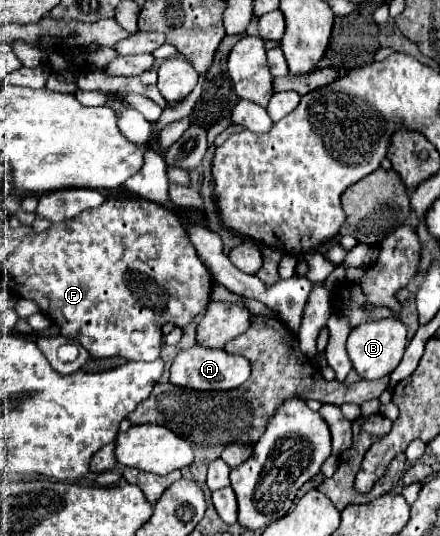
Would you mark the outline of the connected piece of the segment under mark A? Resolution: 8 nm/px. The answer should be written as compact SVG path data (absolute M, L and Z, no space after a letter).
M192 347L188 351L180 351L170 367L170 383L180 387L190 387L198 391L226 391L236 389L250 377L250 363L240 355L230 355L224 349L210 347Z

